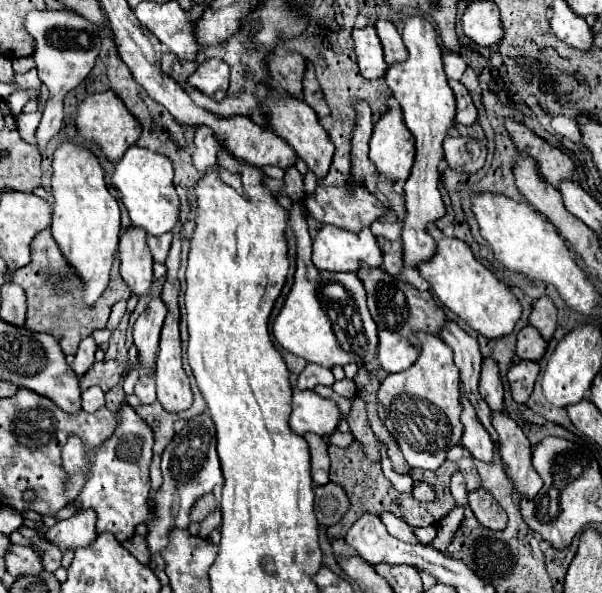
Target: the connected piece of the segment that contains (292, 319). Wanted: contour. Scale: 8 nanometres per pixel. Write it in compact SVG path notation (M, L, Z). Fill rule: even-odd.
M300 199L298 205L290 209L290 227L294 229L296 243L298 243L298 259L296 259L298 267L296 267L296 277L290 295L272 325L272 333L276 341L292 355L302 357L308 363L322 365L326 369L344 367L348 363L364 365L372 361L378 347L378 325L368 311L366 291L360 277L356 273L318 271L314 267L310 259L312 239L308 235L304 199ZM330 283L342 285L348 297L344 301L330 297L326 291Z

